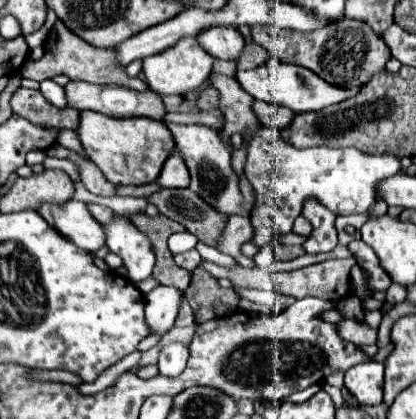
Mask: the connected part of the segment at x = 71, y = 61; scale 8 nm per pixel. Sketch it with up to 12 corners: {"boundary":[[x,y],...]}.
{"boundary":[[54,23],[52,45],[26,61],[22,77],[44,81],[148,85],[116,63],[114,49],[96,49]]}

